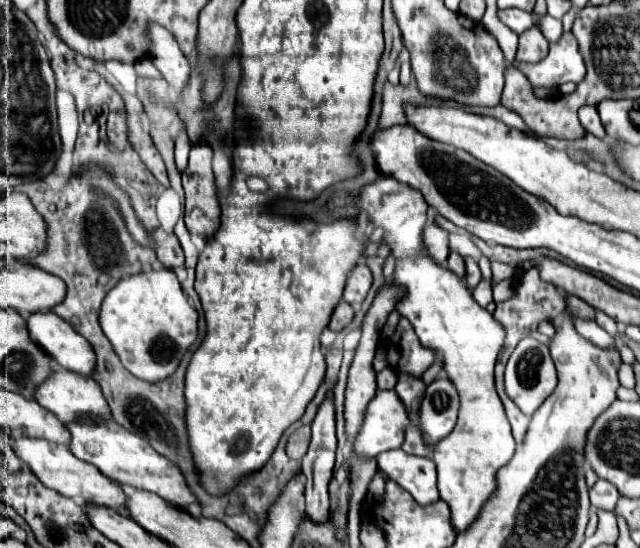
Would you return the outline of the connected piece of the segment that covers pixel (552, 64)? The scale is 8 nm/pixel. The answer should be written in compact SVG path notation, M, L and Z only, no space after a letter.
M564 33L562 39L550 45L550 53L540 63L530 63L518 69L528 77L532 87L556 89L562 83L580 83L586 75L584 59L578 49L578 41L572 33Z

